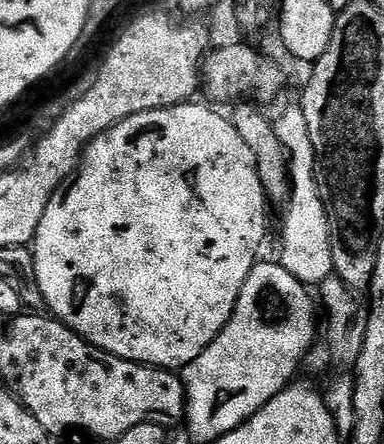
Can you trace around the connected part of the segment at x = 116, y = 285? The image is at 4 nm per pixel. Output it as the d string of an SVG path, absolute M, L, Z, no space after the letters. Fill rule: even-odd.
M186 103L184 105L172 105L166 109L152 109L146 113L139 115L131 115L127 119L123 119L117 125L112 125L106 133L100 133L89 145L85 147L84 154L79 162L79 168L76 170L75 176L72 178L73 186L69 189L69 194L64 197L64 192L58 191L51 195L51 199L47 203L47 211L43 211L43 219L39 223L37 233L31 242L33 250L33 258L35 259L35 275L39 283L39 291L43 295L45 305L48 312L57 320L62 321L65 326L71 331L78 333L83 340L88 341L97 349L107 351L116 357L122 357L128 361L138 361L140 365L151 365L154 369L167 369L170 371L184 370L185 366L189 365L195 359L199 359L199 355L203 355L203 351L209 346L214 339L219 335L219 331L223 331L223 327L233 318L235 311L235 303L239 299L239 295L243 291L243 287L247 283L247 275L251 275L253 266L258 264L259 258L262 256L261 244L265 241L265 232L269 229L269 211L267 206L267 198L265 189L260 182L259 173L256 171L255 157L251 155L251 151L244 143L242 136L234 127L232 120L228 116L225 117L216 108L205 105L193 105L194 103Z

